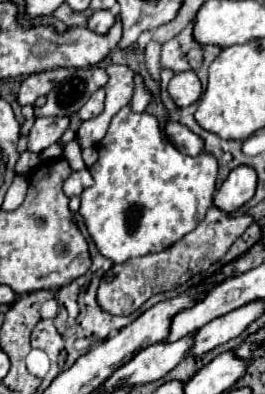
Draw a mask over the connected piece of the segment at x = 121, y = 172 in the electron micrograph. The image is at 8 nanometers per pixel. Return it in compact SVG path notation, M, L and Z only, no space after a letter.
M123 107L107 129L107 135L97 145L99 159L89 167L95 183L81 193L81 217L85 219L87 231L97 245L99 253L113 263L123 263L129 257L141 257L149 253L159 253L177 243L181 237L191 233L197 223L203 221L207 209L211 207L217 179L217 161L211 153L199 153L197 157L179 153L159 129L159 121L149 113L133 113Z

